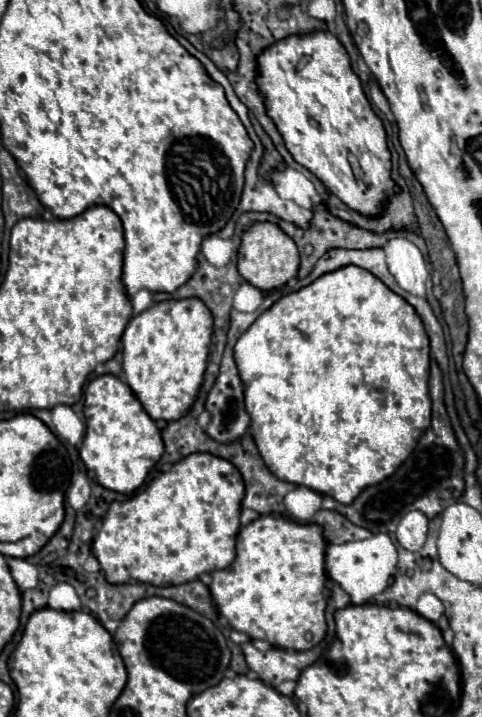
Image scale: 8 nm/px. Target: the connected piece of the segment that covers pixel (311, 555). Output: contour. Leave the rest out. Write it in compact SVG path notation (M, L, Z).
M260 516L258 520L250 522L238 534L236 560L228 568L212 572L210 594L216 602L218 612L230 622L234 630L244 632L254 640L264 640L276 648L290 650L314 648L326 634L324 548L326 540L322 536L322 526L318 524L298 524L294 520L274 516Z

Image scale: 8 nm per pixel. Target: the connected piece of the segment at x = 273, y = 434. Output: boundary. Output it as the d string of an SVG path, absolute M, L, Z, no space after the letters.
M354 264L342 266L334 272L326 272L316 278L312 284L290 292L276 300L266 312L258 316L258 320L240 336L234 346L234 358L240 372L240 380L244 384L244 404L250 414L250 434L256 440L260 456L268 464L268 470L286 482L300 484L312 488L320 494L328 494L342 504L352 504L352 500L368 486L380 484L388 478L412 452L416 440L424 434L430 424L430 394L428 394L428 372L430 372L430 342L424 332L424 324L416 314L414 306L408 304L402 296L392 292L382 280L378 280L372 272L358 268Z

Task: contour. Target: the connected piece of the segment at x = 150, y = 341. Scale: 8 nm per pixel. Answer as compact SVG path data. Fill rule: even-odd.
M200 298L164 300L134 316L122 334L122 370L126 384L154 420L178 420L188 412L208 362L212 314Z

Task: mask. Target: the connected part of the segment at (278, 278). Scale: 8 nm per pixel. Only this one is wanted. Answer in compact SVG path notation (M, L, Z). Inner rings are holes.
M254 222L244 234L238 248L238 272L246 282L260 290L272 290L284 286L298 274L300 256L294 240L274 222Z

